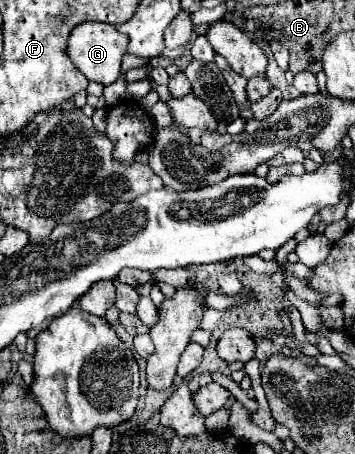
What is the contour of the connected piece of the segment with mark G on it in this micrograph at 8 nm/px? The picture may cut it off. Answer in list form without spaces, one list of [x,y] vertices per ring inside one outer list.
[[[95,21],[77,25],[73,33],[69,33],[69,41],[67,41],[69,59],[73,61],[77,71],[81,71],[89,81],[95,81],[101,85],[109,85],[119,77],[125,47],[127,47],[127,39],[123,37],[123,33],[119,33],[113,25],[95,23]]]

